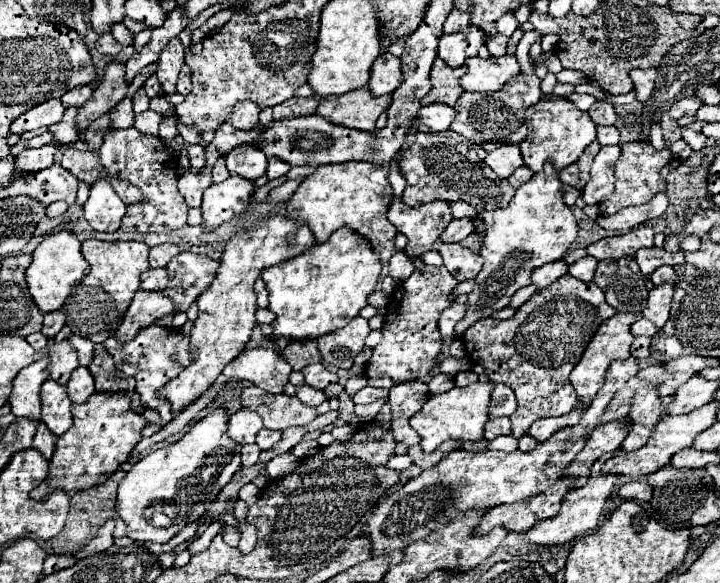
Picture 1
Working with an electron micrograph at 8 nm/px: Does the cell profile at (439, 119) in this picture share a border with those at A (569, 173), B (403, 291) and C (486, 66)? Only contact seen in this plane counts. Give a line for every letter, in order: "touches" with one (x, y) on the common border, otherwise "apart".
A: apart
B: apart
C: apart

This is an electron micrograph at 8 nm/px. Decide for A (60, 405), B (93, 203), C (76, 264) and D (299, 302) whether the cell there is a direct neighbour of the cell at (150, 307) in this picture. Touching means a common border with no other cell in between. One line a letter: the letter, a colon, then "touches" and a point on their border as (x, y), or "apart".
A: apart
B: apart
C: apart
D: apart

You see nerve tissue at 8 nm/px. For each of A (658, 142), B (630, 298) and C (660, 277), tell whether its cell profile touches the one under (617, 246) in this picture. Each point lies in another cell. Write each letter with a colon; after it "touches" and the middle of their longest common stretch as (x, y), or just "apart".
A: apart
B: touches (616, 258)
C: apart

